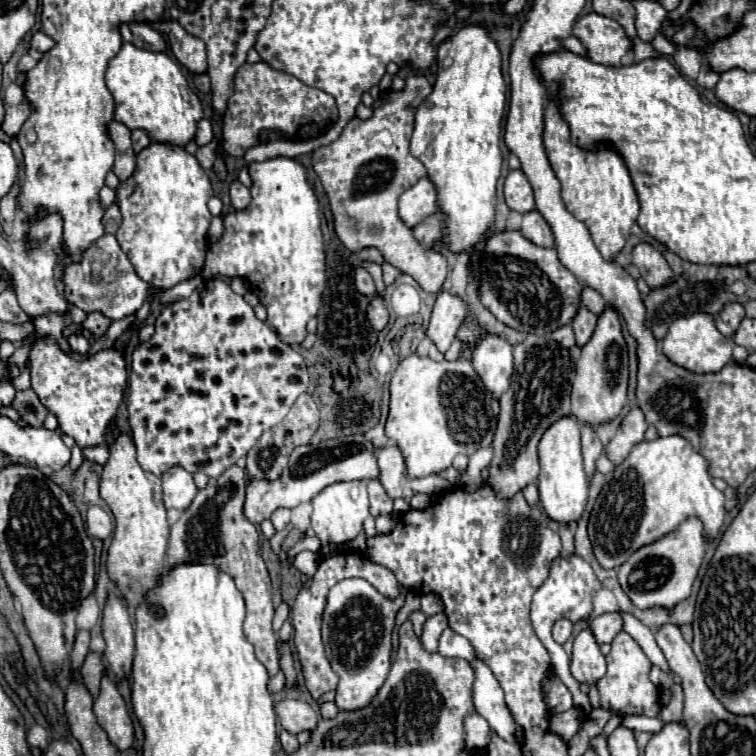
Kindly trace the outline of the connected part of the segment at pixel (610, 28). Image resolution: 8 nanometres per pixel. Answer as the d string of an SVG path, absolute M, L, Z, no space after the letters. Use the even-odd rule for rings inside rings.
M596 12L582 16L574 24L574 36L588 48L588 58L604 66L620 66L622 56L632 48L624 28Z

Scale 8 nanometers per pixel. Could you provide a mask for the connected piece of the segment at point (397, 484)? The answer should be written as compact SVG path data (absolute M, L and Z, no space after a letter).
M388 444L378 452L378 464L382 468L380 482L390 498L410 500L418 492L438 494L452 486L448 480L444 480L438 474L430 474L424 478L408 478L404 454L396 444Z

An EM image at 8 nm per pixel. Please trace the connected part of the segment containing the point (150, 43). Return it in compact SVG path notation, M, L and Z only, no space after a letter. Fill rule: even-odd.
M134 22L134 30L130 28L130 24L122 24L120 34L126 42L130 42L138 48L150 48L152 52L166 50L166 42L164 42L162 34L156 32L152 26L148 26L146 22Z

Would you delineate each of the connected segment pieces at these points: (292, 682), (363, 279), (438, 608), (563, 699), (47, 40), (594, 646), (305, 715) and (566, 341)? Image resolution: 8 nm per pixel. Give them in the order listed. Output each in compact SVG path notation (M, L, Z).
M278 640L278 652L280 652L280 670L286 676L286 686L296 686L296 668L294 668L294 654L290 642Z
M356 268L354 270L354 284L356 284L356 290L368 298L376 296L376 284L372 280L372 276L364 270L364 268Z
M424 594L422 596L422 612L426 614L426 616L434 616L434 614L438 614L438 612L442 612L442 600L440 600L440 596L438 594Z
M552 670L544 684L544 694L546 694L546 702L548 702L548 708L552 714L564 712L572 706L572 696L570 696L568 688L558 680L558 676Z
M36 32L34 36L32 36L32 48L36 48L36 50L40 50L40 52L48 52L56 42L54 42L54 38L50 38L48 34L44 34L44 32Z
M584 628L574 638L570 672L578 682L586 682L586 684L596 684L606 674L604 654L600 652L600 644L596 642L590 628Z
M290 698L280 700L276 704L276 714L280 718L282 728L286 728L290 734L298 734L302 730L314 730L318 724L316 710L302 700L290 700Z
M566 324L566 326L560 326L552 332L552 338L558 340L562 346L570 348L570 350L576 350L576 340L574 340L574 332L572 332L572 326Z

